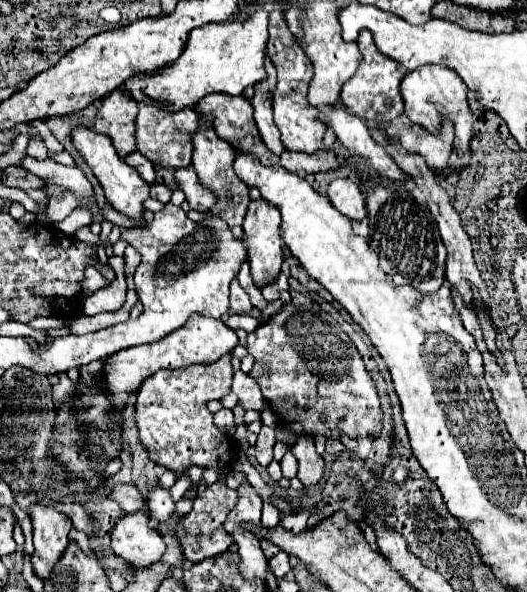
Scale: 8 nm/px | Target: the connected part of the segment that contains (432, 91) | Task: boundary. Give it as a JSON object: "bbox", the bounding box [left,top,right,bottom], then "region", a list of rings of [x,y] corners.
{"bbox":[400,66,474,170],"region":[[[422,66],[422,68],[404,76],[404,80],[400,84],[400,90],[402,90],[404,104],[406,104],[406,116],[414,124],[426,128],[432,134],[438,134],[440,126],[442,126],[442,120],[444,118],[452,120],[452,124],[454,124],[454,154],[464,156],[464,158],[450,158],[448,168],[452,168],[452,170],[466,168],[470,164],[470,138],[472,138],[474,118],[472,118],[472,112],[470,112],[468,102],[466,102],[468,88],[462,82],[462,78],[456,72],[450,72],[450,68]]]}

